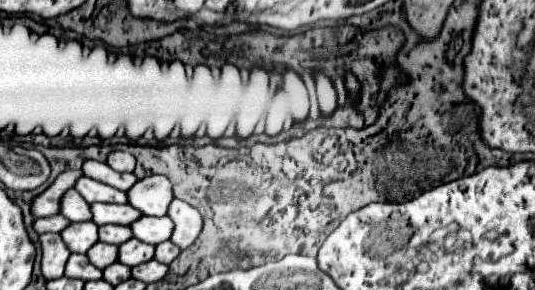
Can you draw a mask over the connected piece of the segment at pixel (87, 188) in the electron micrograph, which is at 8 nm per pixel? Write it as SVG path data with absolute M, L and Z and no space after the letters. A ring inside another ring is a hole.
M83 176L83 178L77 180L75 190L77 190L89 204L93 204L93 202L127 204L127 194L125 194L125 192L121 192L121 190L117 190L117 188L111 188L111 186L103 184L103 182L97 182L97 180L93 180L93 178L87 178L87 176Z

